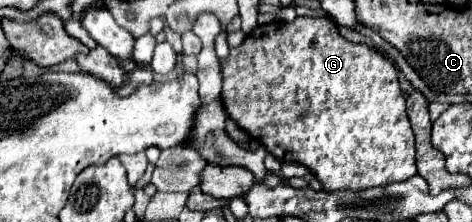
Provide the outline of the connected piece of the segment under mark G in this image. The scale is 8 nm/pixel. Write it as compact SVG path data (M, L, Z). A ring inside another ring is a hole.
M298 16L294 22L270 22L256 26L242 46L232 48L230 56L226 60L220 60L222 64L222 76L224 76L224 86L222 86L222 104L228 112L228 116L242 128L246 130L252 138L256 138L268 152L272 152L280 162L296 162L306 166L322 184L322 190L326 192L336 192L336 190L366 190L372 186L386 186L392 182L406 180L416 174L416 160L414 160L414 136L412 128L406 116L406 104L404 96L400 92L398 84L398 74L396 68L390 60L386 60L380 52L366 44L352 44L344 36L340 36L338 26L332 18L312 18L312 16Z

